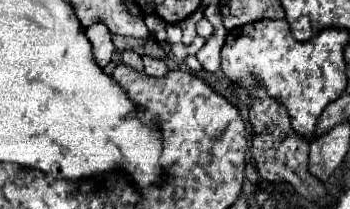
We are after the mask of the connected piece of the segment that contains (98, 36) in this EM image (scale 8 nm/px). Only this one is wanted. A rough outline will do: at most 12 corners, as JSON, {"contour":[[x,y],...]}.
{"contour":[[104,23],[86,29],[96,65],[106,67],[114,53]]}

